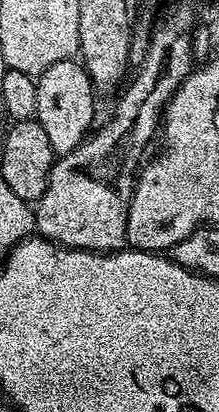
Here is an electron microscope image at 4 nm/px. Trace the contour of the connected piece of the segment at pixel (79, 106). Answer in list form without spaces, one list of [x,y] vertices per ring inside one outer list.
[[[71,58],[58,61],[42,72],[36,79],[36,88],[38,109],[35,120],[42,125],[42,129],[46,129],[46,137],[50,137],[53,156],[66,155],[84,142],[93,130],[92,118],[96,115],[98,95],[93,88],[92,78],[84,70],[83,62]]]

